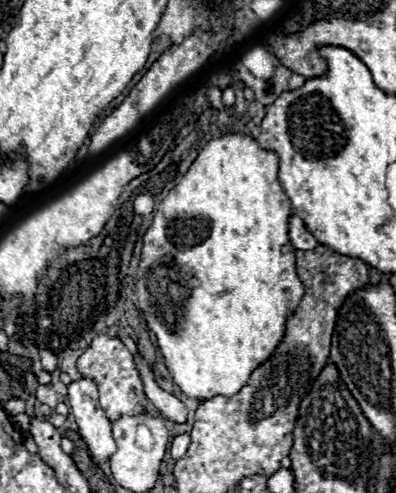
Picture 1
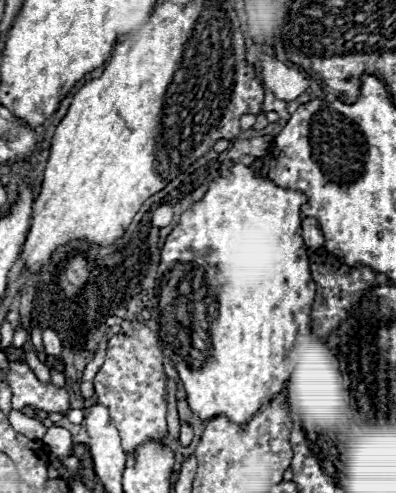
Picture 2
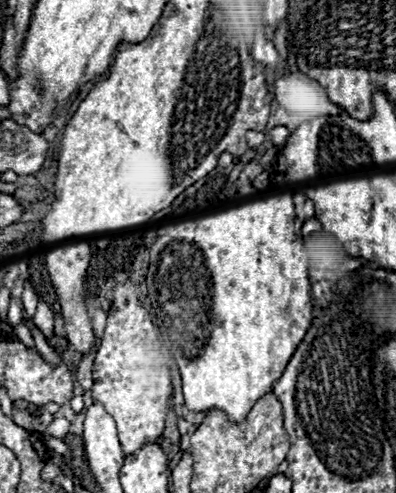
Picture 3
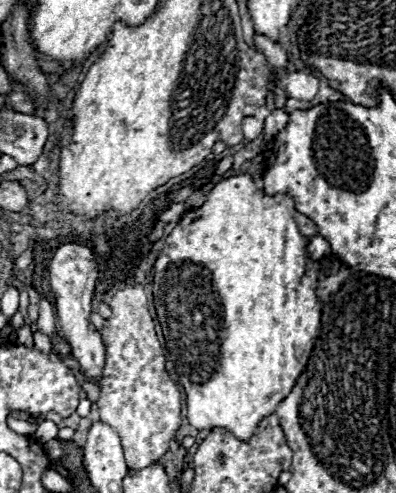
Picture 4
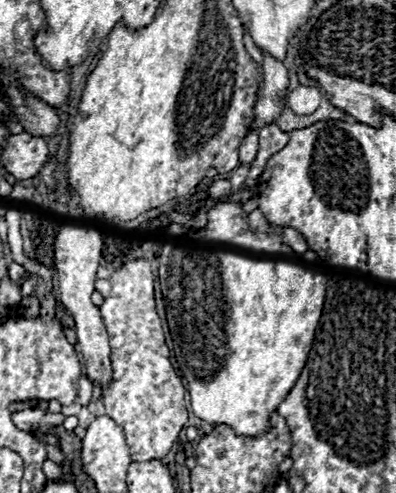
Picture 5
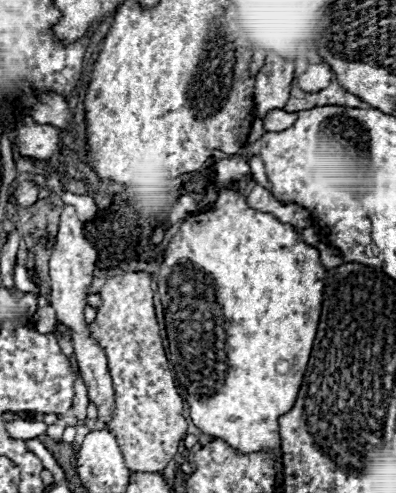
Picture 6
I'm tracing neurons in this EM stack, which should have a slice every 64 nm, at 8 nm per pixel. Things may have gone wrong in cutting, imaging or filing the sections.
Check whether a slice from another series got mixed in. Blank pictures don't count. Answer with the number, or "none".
none

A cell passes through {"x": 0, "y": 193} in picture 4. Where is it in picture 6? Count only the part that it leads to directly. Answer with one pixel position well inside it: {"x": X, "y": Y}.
{"x": 27, "y": 193}

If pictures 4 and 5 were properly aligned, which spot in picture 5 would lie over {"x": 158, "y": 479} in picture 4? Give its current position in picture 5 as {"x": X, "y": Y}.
{"x": 160, "y": 469}

